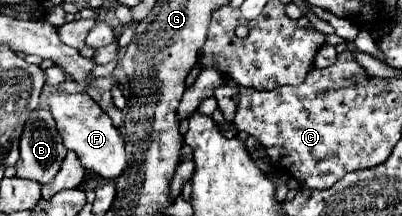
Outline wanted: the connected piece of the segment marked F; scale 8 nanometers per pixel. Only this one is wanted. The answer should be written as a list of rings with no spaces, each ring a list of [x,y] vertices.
[[[87,92],[55,94],[49,100],[49,110],[57,122],[57,130],[63,138],[63,144],[67,146],[67,150],[79,156],[85,170],[91,170],[109,182],[119,178],[119,174],[127,170],[129,160],[121,132],[113,126],[111,118],[99,108],[99,104]]]

